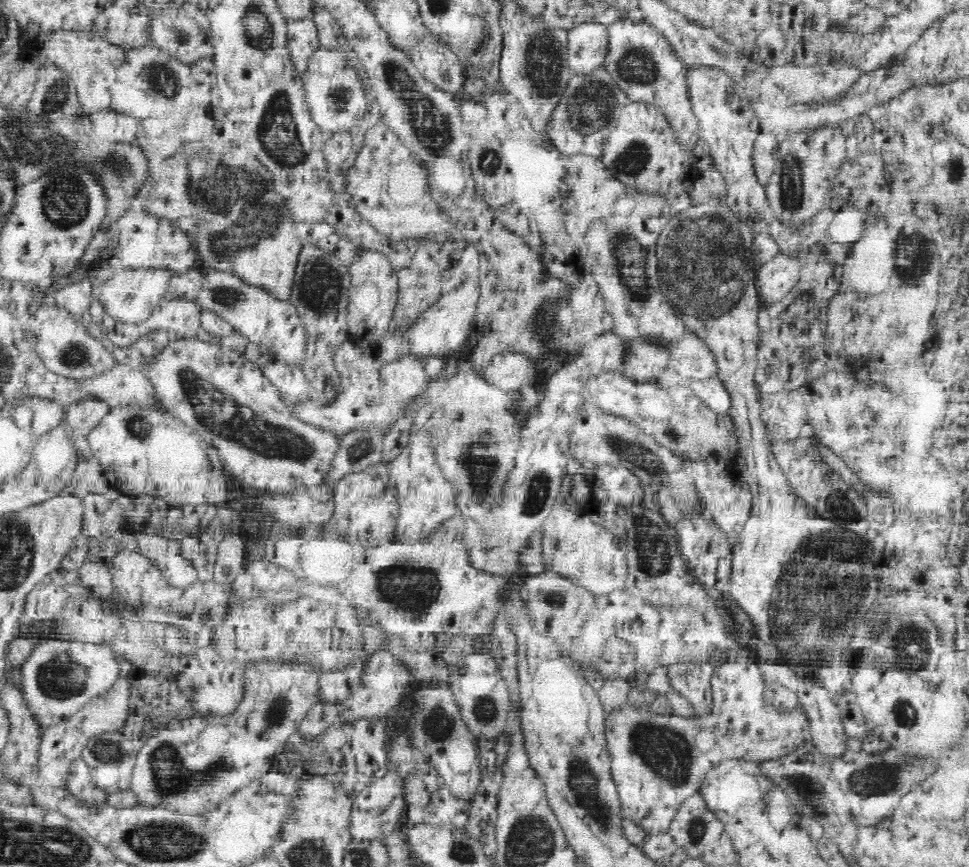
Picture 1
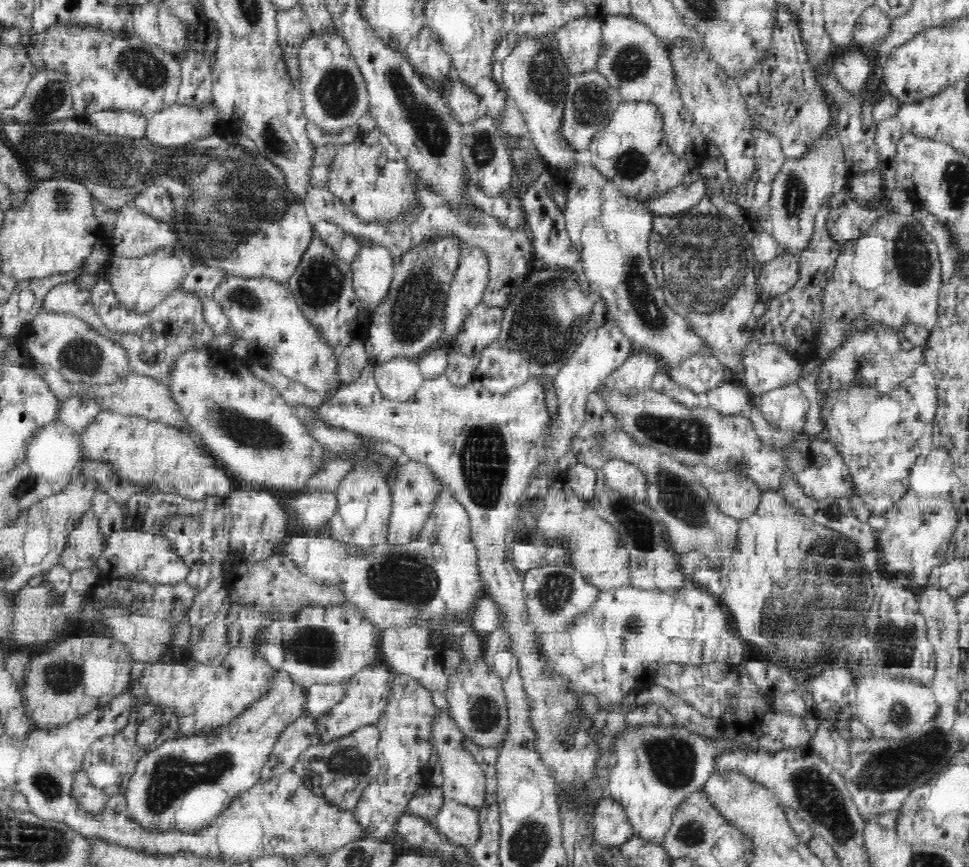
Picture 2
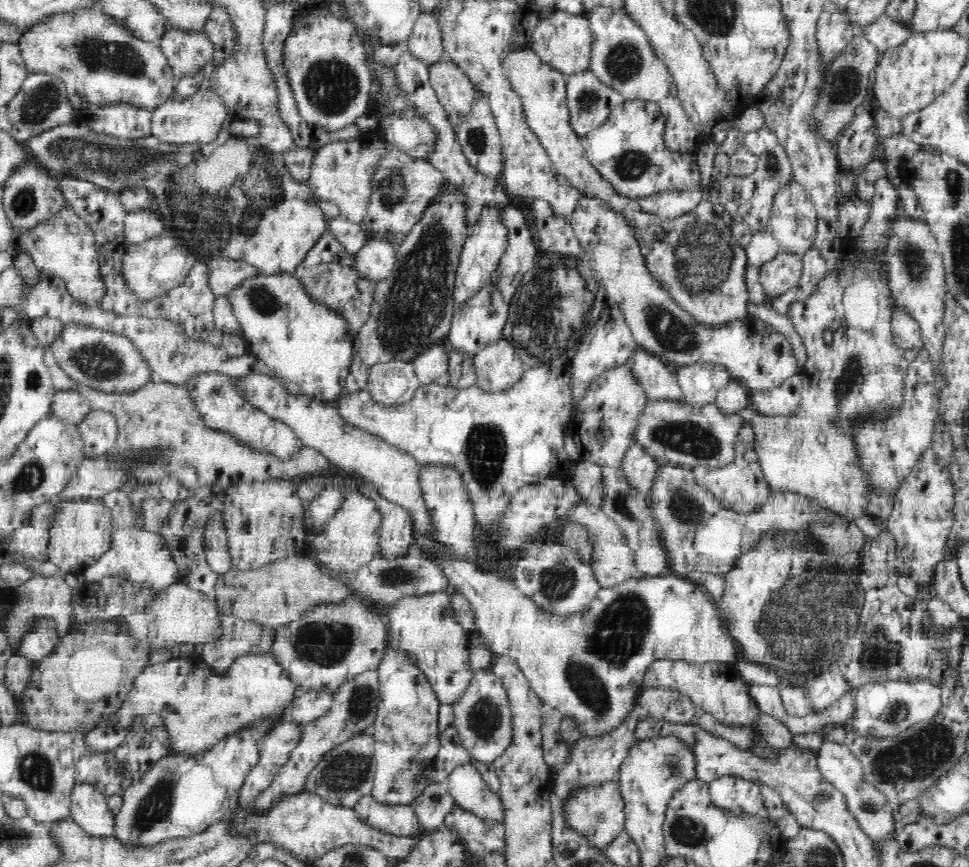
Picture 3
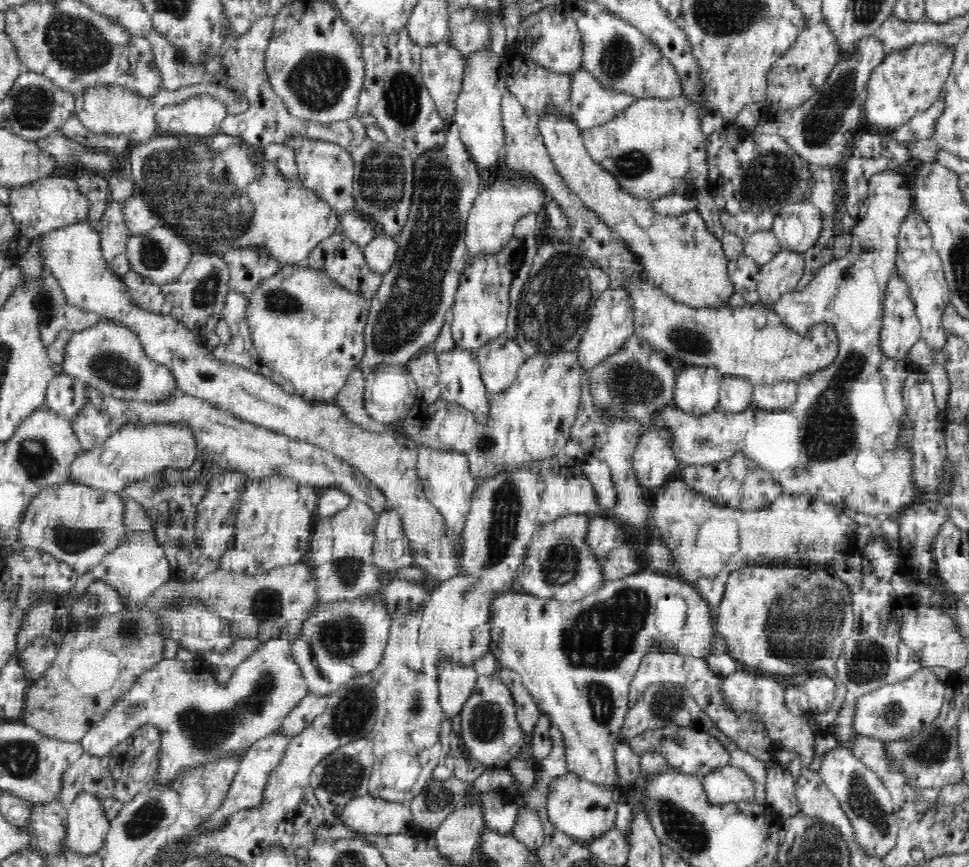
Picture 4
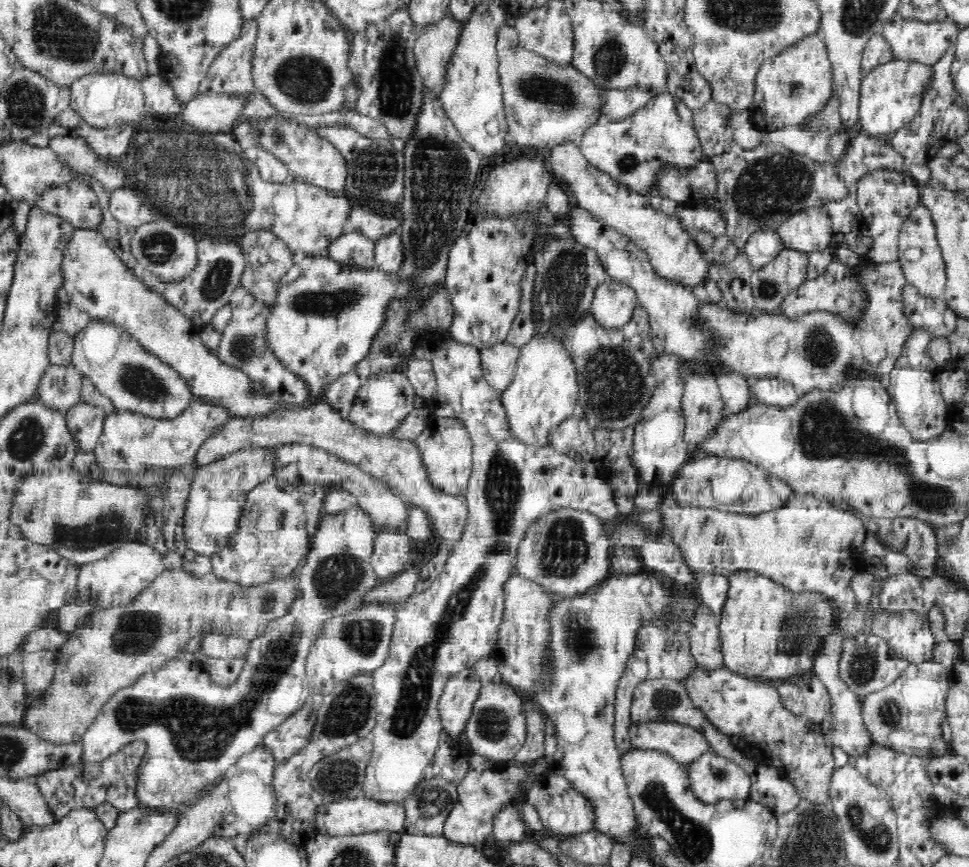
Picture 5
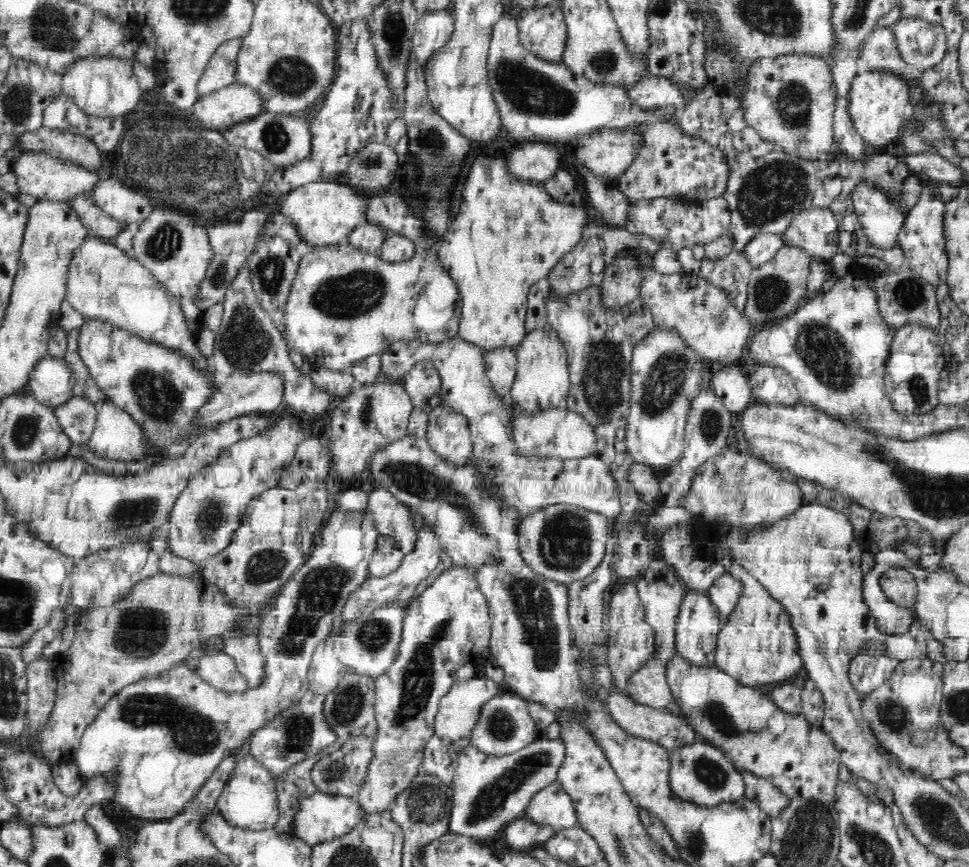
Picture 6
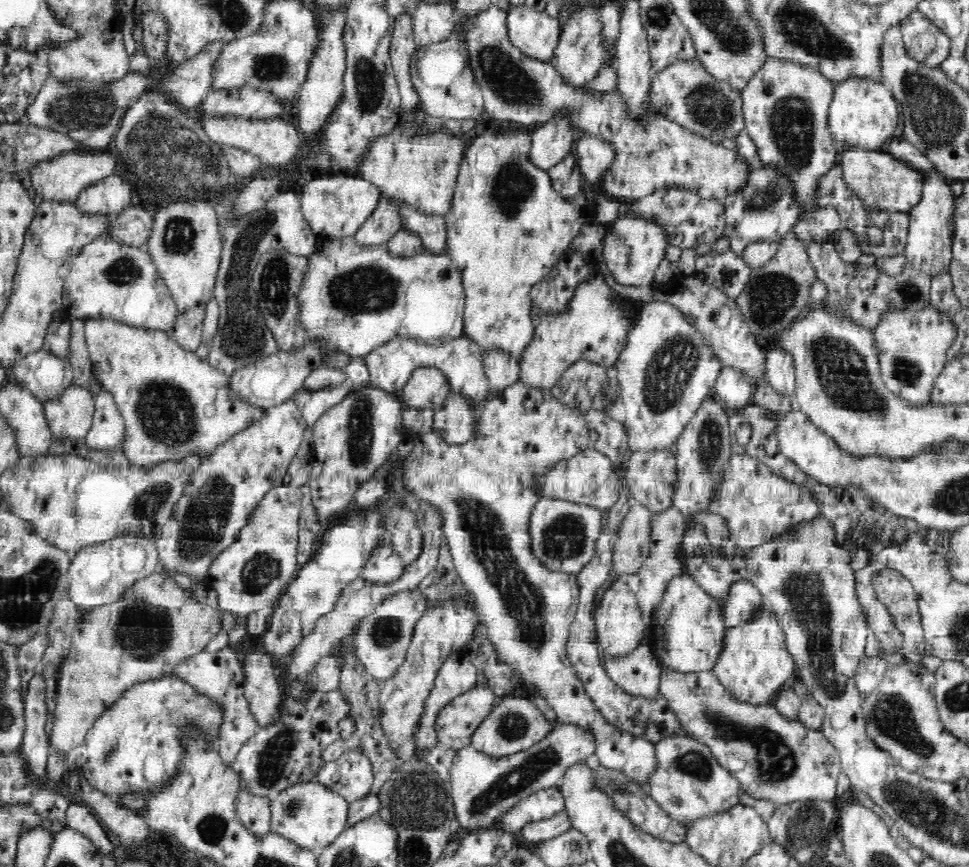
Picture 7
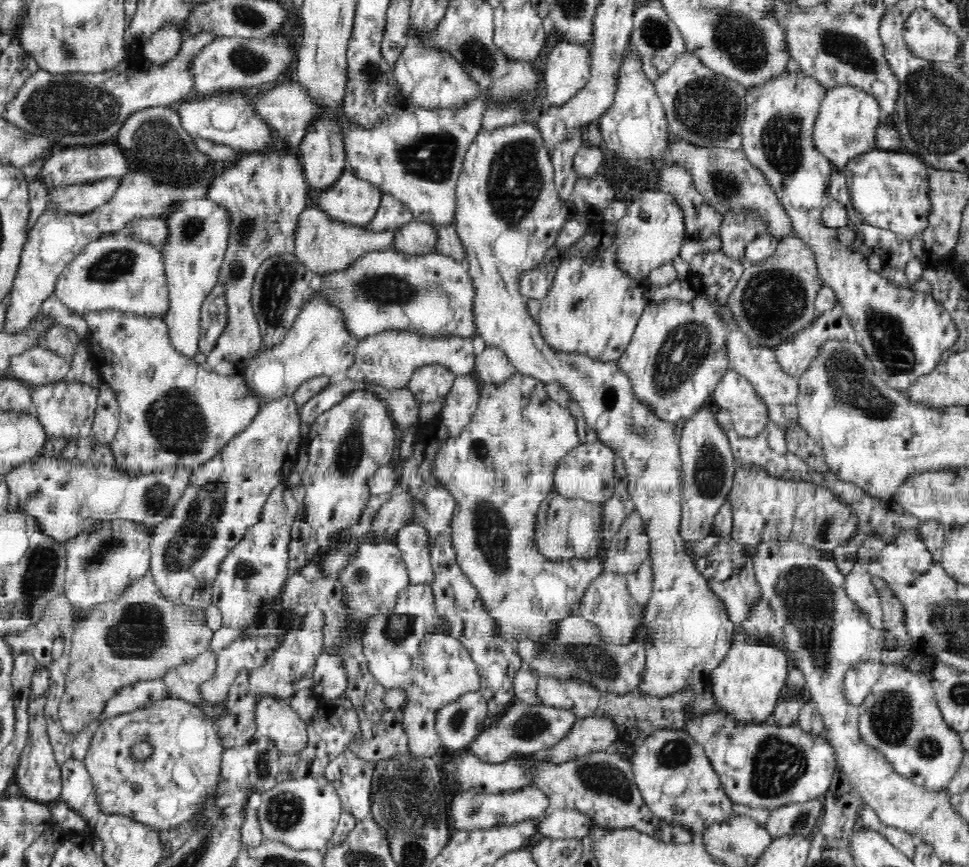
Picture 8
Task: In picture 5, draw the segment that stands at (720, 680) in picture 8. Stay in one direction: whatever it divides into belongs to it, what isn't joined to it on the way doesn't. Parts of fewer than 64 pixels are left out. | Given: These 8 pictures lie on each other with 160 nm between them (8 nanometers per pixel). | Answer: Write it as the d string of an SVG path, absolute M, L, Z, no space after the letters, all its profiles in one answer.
M752 570L737 571L728 577L728 583L728 596L719 615L718 626L724 666L744 677L776 680L814 670L814 660L820 654L825 641L835 633L843 634L843 628L838 623L841 607L823 592L793 592L784 584Z

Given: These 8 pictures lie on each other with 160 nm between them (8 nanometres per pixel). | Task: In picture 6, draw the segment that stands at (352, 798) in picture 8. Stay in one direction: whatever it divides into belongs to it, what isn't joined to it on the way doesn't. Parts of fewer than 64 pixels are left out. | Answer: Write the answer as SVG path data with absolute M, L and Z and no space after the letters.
M370 739L346 741L338 750L324 755L313 766L312 782L318 792L330 796L358 796L373 757Z

